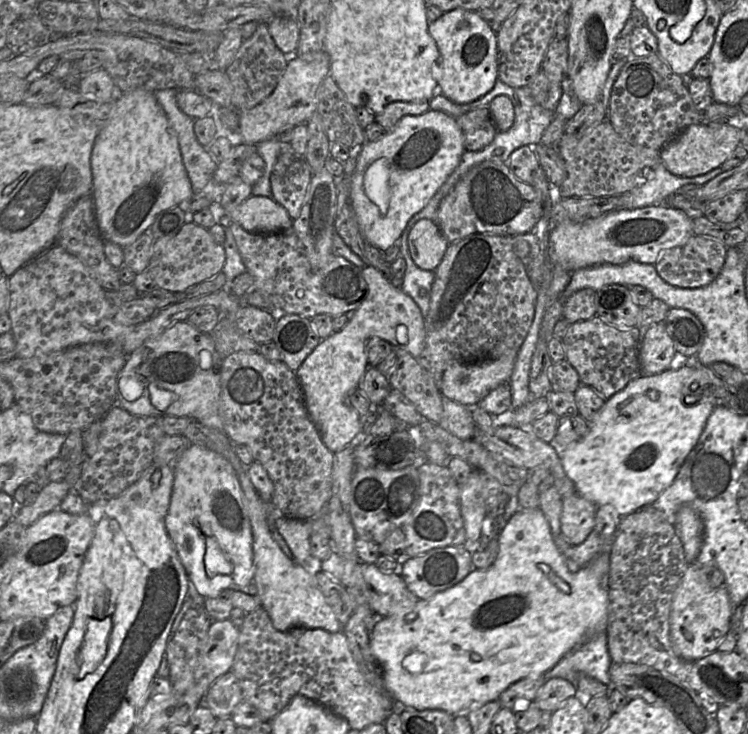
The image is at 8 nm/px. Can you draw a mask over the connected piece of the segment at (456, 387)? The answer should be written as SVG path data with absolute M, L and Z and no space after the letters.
M501 356L452 364L444 371L439 390L460 404L476 405L491 390L510 381L515 360L515 357Z

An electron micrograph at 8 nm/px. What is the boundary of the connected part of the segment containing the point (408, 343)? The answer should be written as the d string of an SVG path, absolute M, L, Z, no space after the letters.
M365 266L362 275L367 284L367 295L362 305L352 313L343 329L322 339L295 371L308 416L325 446L333 453L353 446L362 435L384 435L396 430L396 417L384 409L369 429L362 432L360 415L348 400L349 392L358 388L367 368L373 367L367 360L367 342L378 337L418 359L425 347L425 317L416 302L400 287L393 286L389 278L376 268Z

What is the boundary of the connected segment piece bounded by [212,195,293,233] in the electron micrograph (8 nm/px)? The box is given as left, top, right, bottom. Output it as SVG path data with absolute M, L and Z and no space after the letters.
M251 195L230 211L225 211L219 204L212 206L216 213L224 212L233 222L252 233L288 231L293 224L287 210L272 197Z

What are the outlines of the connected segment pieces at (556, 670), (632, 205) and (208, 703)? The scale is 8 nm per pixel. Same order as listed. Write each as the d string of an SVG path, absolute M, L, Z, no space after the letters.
M604 631L568 652L544 676L546 679L566 679L576 687L578 678L588 675L607 686L612 686L609 675L611 662L607 632Z
M660 162L651 180L638 188L621 194L619 209L636 209L662 204L667 197L681 187L687 184L703 185L721 173L723 173L722 167L719 166L700 176L679 177L669 172L664 163Z
M232 671L218 677L208 688L203 704L216 718L231 717L234 707L243 701L240 684Z

